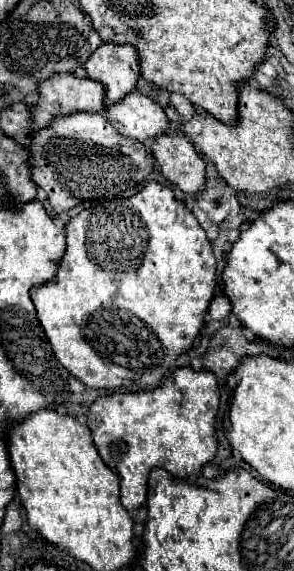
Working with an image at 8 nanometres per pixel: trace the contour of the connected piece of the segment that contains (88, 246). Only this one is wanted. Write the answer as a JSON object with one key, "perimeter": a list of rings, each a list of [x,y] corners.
{"perimeter":[[[148,182],[146,188],[142,188],[138,194],[134,194],[130,198],[104,200],[104,202],[100,202],[100,208],[84,208],[80,214],[70,218],[70,222],[66,224],[66,254],[62,256],[62,262],[60,262],[54,278],[38,288],[32,288],[30,296],[36,306],[38,320],[44,328],[44,334],[54,350],[54,356],[72,376],[76,376],[84,386],[90,386],[90,388],[138,392],[138,390],[154,388],[174,366],[176,358],[192,346],[198,330],[204,324],[204,314],[208,310],[208,304],[214,296],[214,284],[216,284],[216,260],[212,254],[212,244],[206,238],[196,216],[192,214],[192,210],[186,208],[184,202],[180,202],[174,196],[172,188],[168,188],[160,182]]]}

